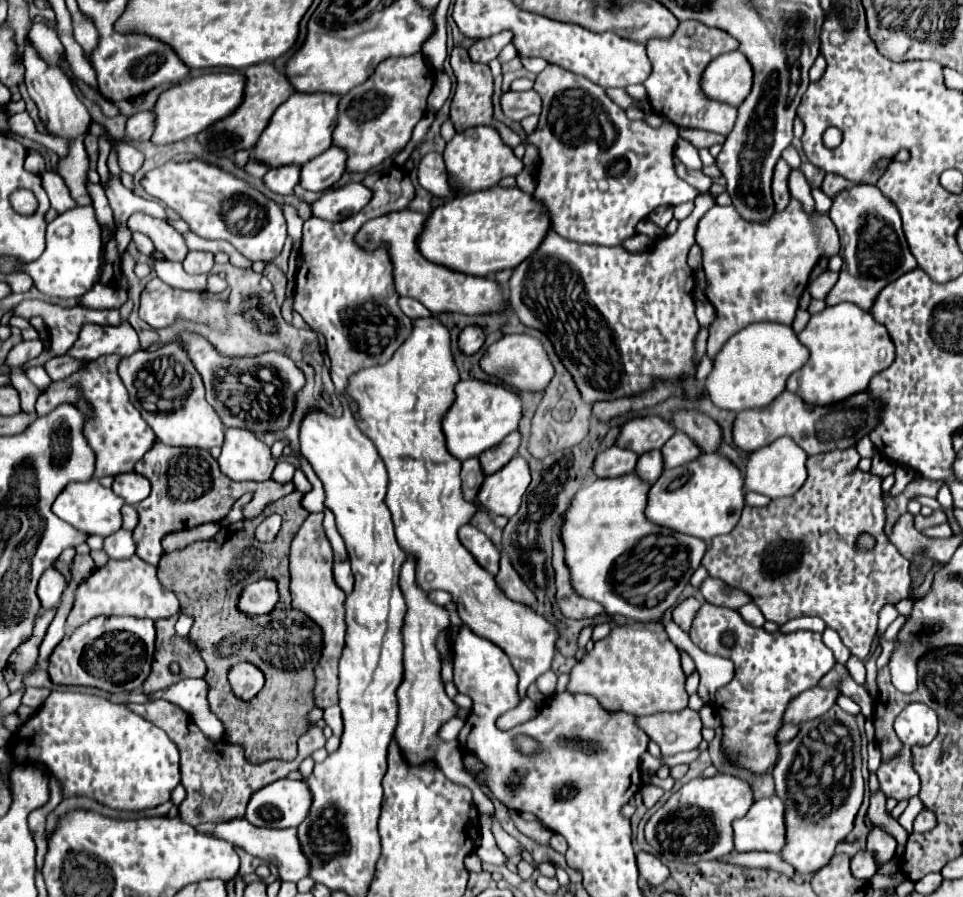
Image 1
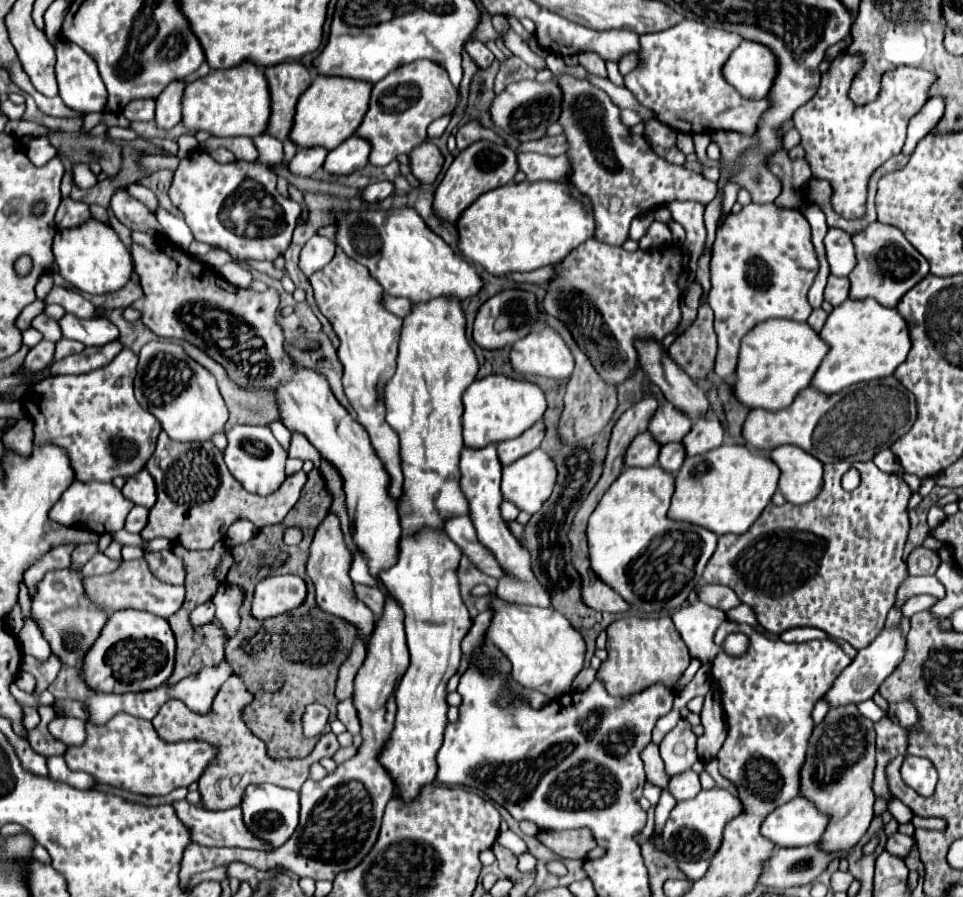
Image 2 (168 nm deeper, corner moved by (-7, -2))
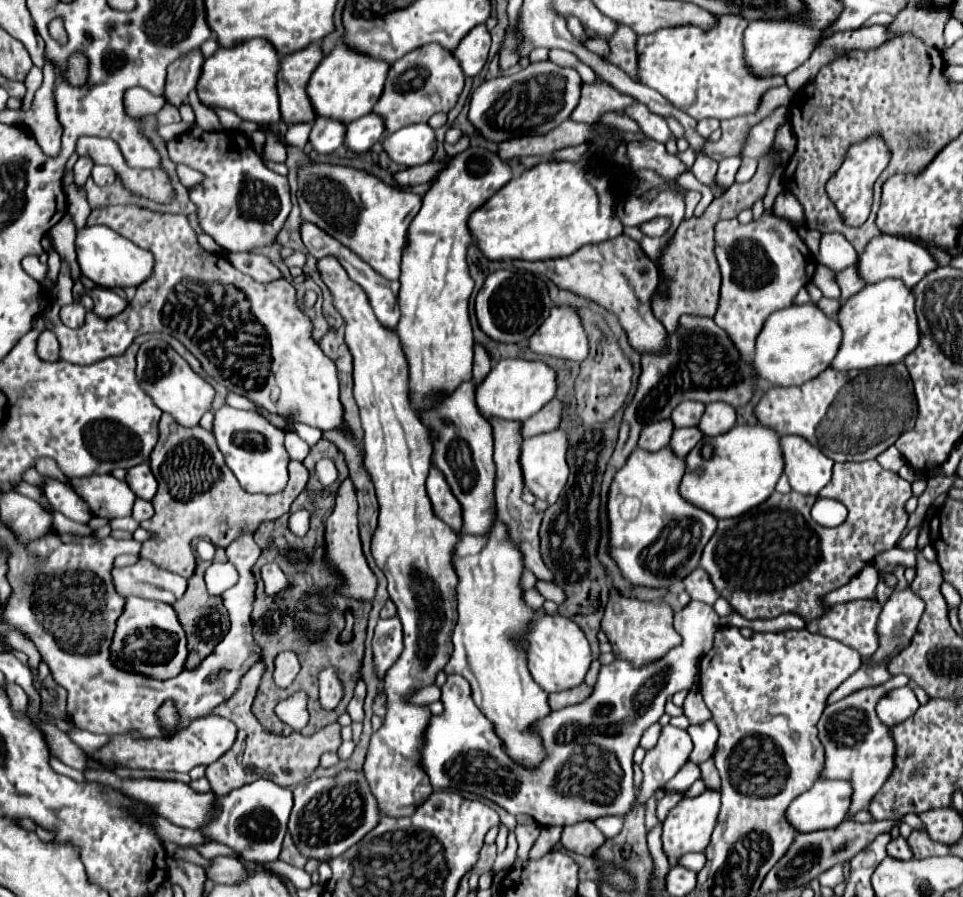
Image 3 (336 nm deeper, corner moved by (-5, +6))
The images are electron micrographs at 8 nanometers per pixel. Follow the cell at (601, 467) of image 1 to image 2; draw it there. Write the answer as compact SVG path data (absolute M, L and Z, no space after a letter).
M643 432L635 436L635 440L629 444L625 452L625 466L631 468L647 468L657 462L659 456L659 444L651 438L649 432Z

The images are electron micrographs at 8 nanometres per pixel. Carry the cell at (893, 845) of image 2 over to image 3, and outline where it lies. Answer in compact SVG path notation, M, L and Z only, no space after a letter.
M897 838L897 840L891 840L887 844L887 854L897 858L897 860L911 860L911 850L907 846L907 840L905 838Z

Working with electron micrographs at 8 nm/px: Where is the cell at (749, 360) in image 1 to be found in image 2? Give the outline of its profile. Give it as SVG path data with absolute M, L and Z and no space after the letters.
M781 318L757 324L741 340L731 392L747 408L763 408L769 412L783 410L793 402L799 390L809 386L827 350L827 344L807 322Z

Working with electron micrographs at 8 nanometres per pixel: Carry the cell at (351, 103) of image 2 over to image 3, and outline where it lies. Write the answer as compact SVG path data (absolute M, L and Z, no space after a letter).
M339 42L331 54L327 54L317 70L313 72L309 84L307 84L307 94L313 102L313 108L319 116L329 116L333 120L341 120L343 124L349 124L373 110L377 104L383 84L387 80L389 64L381 62L373 56L361 54L353 48L349 48L345 42Z

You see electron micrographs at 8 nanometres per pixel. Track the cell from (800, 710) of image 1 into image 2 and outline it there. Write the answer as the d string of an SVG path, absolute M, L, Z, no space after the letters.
M883 628L883 632L867 648L861 648L857 652L857 656L853 658L853 662L839 674L839 678L835 680L835 684L829 688L829 692L827 692L825 698L831 704L831 708L869 700L875 694L875 690L879 690L881 682L903 660L903 654L905 654L905 638L901 638L901 630L899 628L895 628L895 630Z

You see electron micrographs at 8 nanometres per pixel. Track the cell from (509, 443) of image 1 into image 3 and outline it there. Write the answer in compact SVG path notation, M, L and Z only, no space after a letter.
M553 398L549 404L545 404L535 416L523 422L523 436L535 436L543 432L551 432L559 428L561 422L561 412L563 412L563 402L559 398Z

